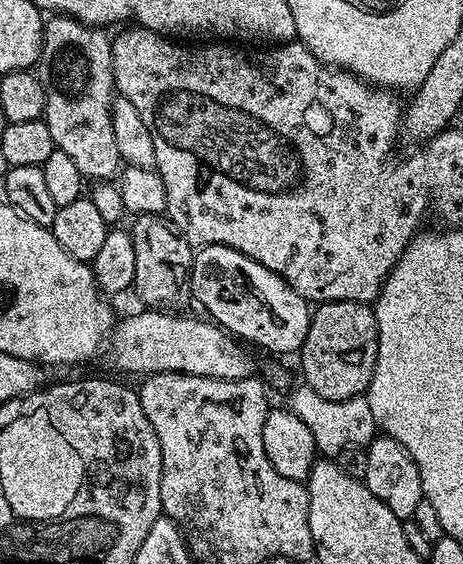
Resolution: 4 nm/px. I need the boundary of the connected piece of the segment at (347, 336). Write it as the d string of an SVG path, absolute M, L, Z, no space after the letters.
M333 300L319 304L313 309L307 337L300 349L302 356L302 376L304 384L311 387L321 398L332 400L352 399L362 396L372 382L372 374L378 357L378 327L374 309L368 304L358 304L355 300Z

